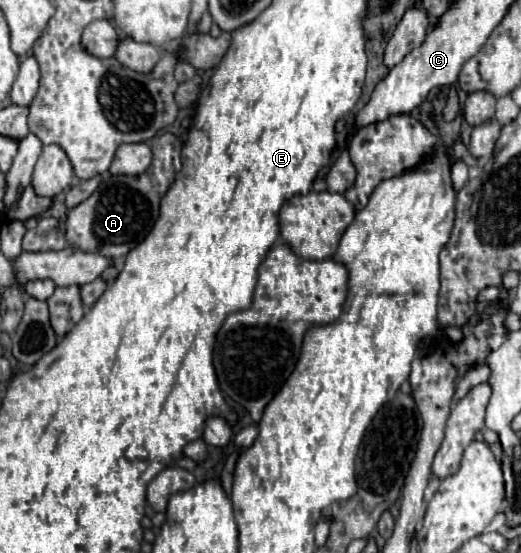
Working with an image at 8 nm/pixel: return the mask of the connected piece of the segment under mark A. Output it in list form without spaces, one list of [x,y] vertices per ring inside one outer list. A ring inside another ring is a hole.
[[[173,134],[155,136],[151,142],[153,164],[139,176],[109,176],[103,184],[81,204],[67,212],[65,220],[65,238],[71,248],[83,252],[97,252],[107,258],[125,256],[135,248],[153,228],[159,202],[171,186],[175,174],[181,170],[181,140]]]

